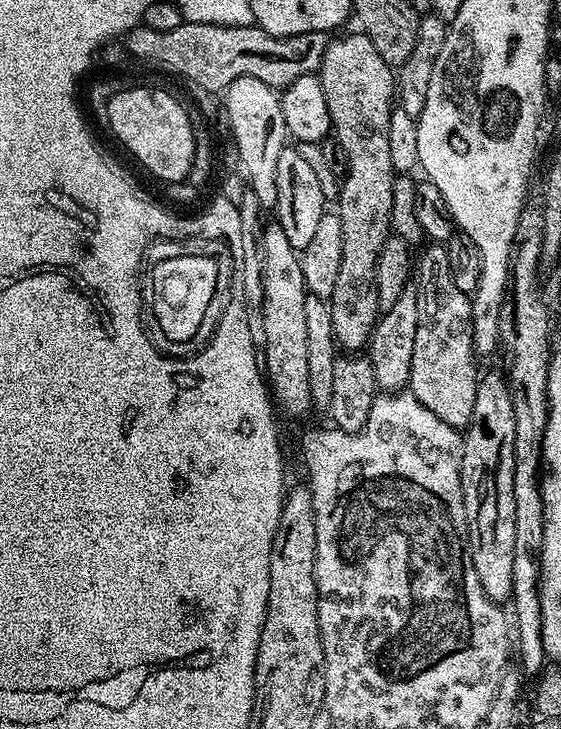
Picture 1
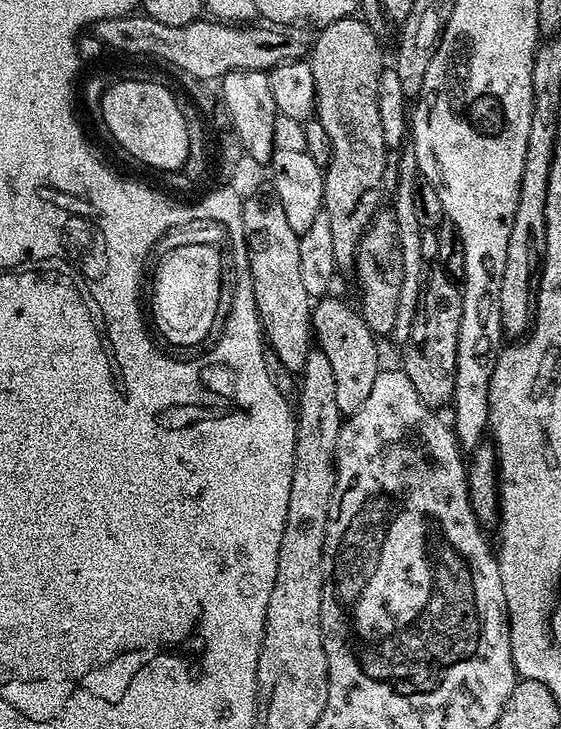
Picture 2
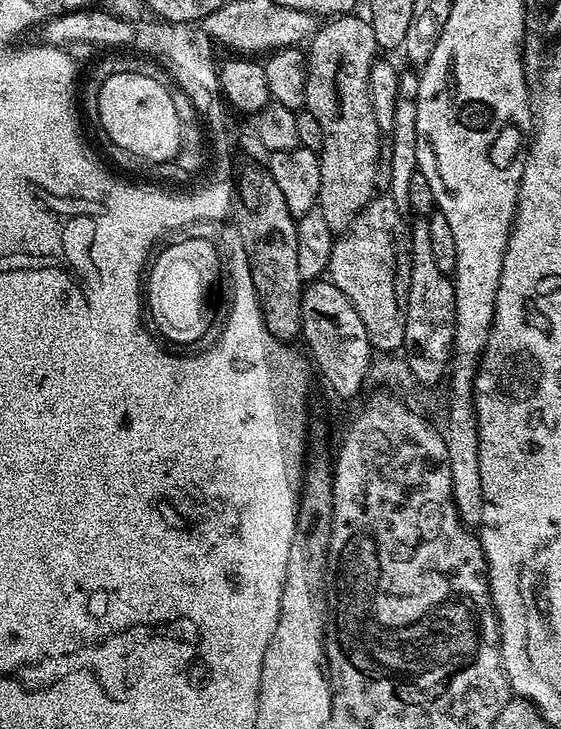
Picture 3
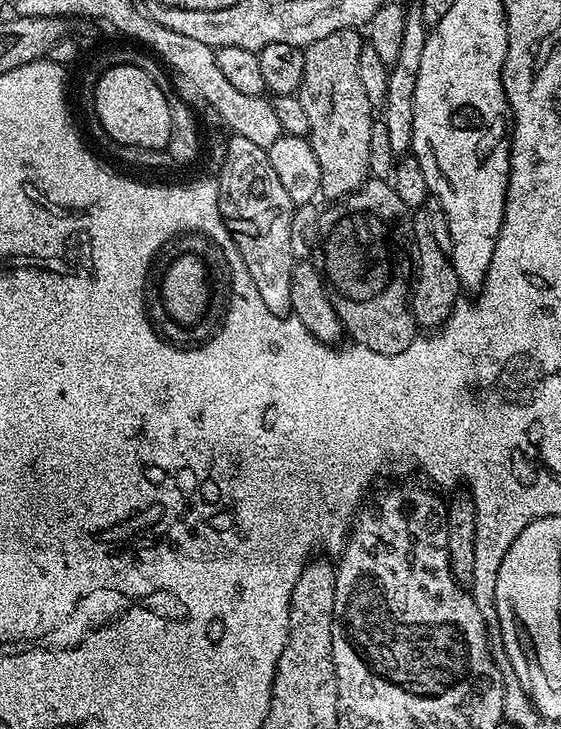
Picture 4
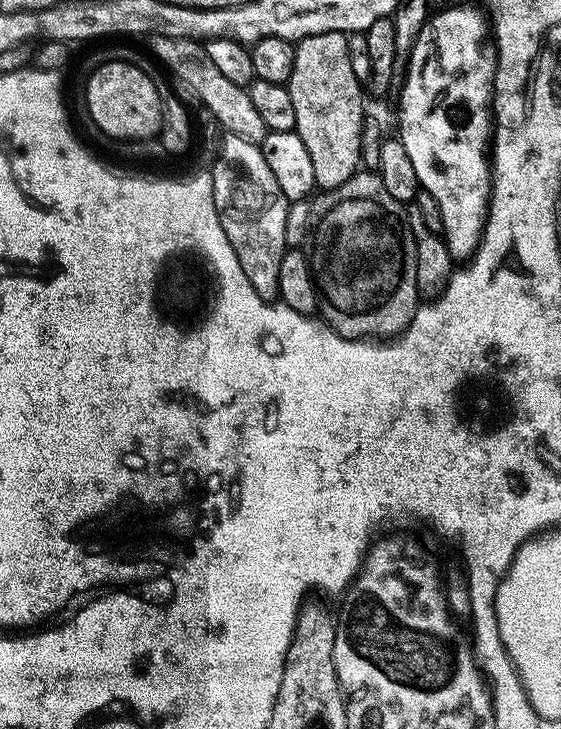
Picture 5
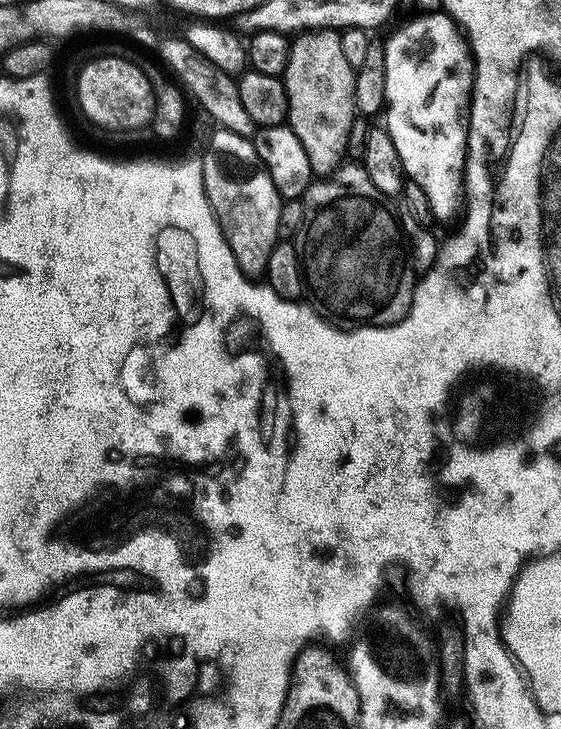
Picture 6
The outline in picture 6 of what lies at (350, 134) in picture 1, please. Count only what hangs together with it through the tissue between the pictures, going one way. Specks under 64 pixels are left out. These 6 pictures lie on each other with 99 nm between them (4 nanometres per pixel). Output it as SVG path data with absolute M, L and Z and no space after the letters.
M314 28L301 32L292 40L290 46L290 62L283 74L288 99L287 125L298 134L298 142L302 142L302 150L306 150L306 158L310 158L310 166L317 177L330 176L335 168L345 163L347 152L347 138L351 124L358 113L354 106L354 82L356 69L346 62L342 55L340 32L334 28Z

